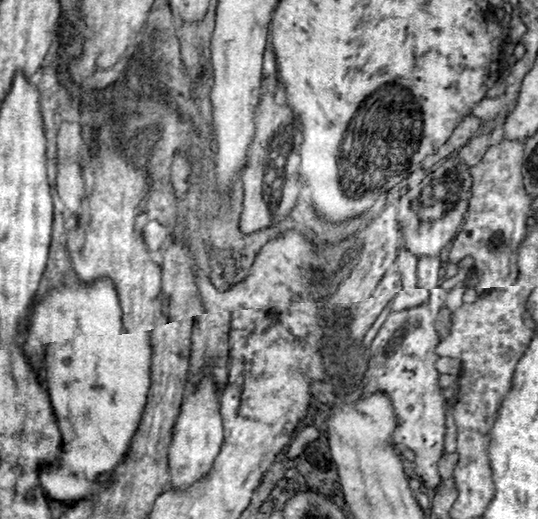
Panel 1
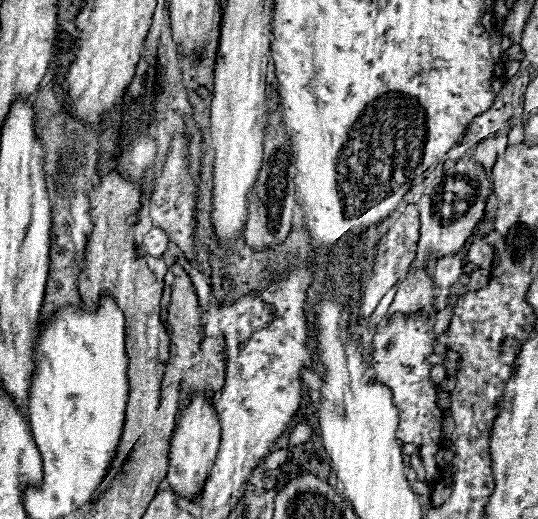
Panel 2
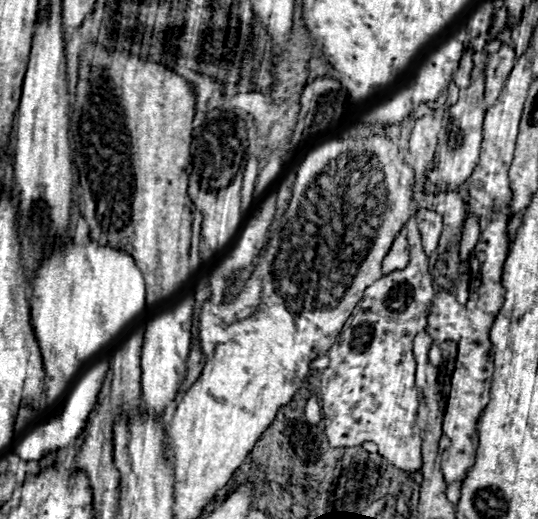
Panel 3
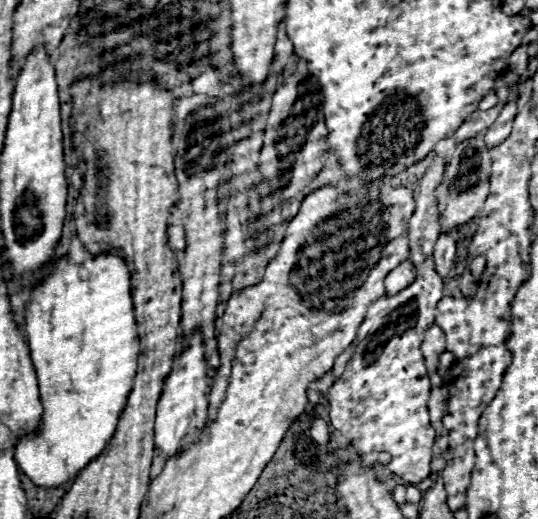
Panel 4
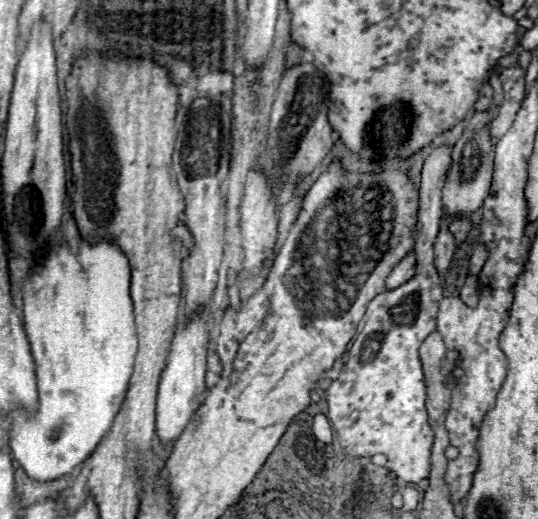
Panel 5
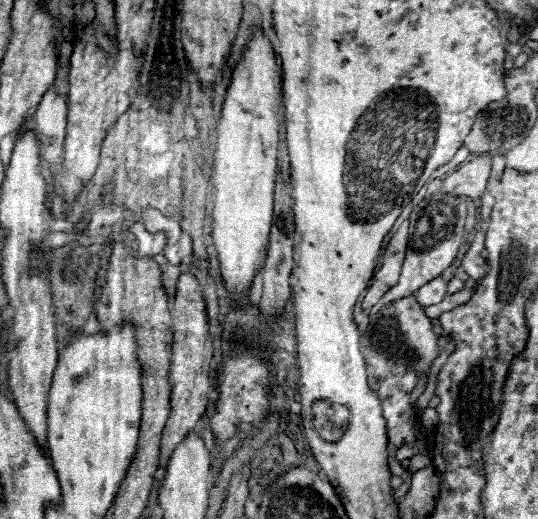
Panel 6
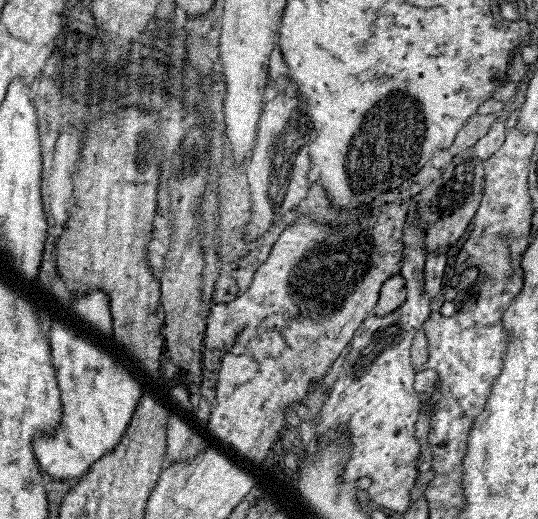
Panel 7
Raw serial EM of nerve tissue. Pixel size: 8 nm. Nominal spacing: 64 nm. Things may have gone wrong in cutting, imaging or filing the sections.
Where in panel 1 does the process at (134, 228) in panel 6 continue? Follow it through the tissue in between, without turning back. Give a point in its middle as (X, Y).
(155, 235)

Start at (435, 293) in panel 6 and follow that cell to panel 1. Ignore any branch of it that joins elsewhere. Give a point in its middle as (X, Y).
(428, 267)

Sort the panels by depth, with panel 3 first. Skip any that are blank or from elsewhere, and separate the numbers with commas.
3, 5, 4, 7, 1, 2, 6

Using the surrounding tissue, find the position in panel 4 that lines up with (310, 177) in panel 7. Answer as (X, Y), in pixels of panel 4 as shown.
(317, 168)

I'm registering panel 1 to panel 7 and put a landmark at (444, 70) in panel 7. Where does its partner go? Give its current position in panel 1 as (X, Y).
(436, 66)

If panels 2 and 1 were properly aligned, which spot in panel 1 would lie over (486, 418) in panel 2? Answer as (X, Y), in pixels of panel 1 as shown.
(489, 425)

